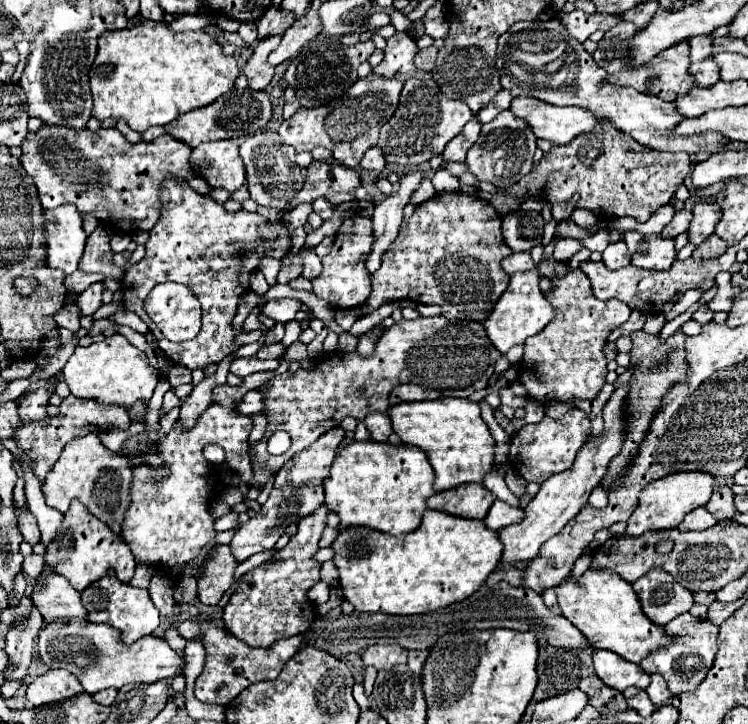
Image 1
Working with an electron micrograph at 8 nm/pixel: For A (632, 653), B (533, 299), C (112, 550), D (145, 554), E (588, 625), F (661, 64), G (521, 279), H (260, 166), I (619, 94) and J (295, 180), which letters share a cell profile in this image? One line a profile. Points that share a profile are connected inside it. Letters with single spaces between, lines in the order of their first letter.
A E
B G
C
D
F
H J
I

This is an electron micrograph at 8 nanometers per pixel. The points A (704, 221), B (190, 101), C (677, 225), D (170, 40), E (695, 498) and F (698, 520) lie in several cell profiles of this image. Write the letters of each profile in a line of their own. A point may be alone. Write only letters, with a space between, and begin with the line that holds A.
A
B D
C
E
F

